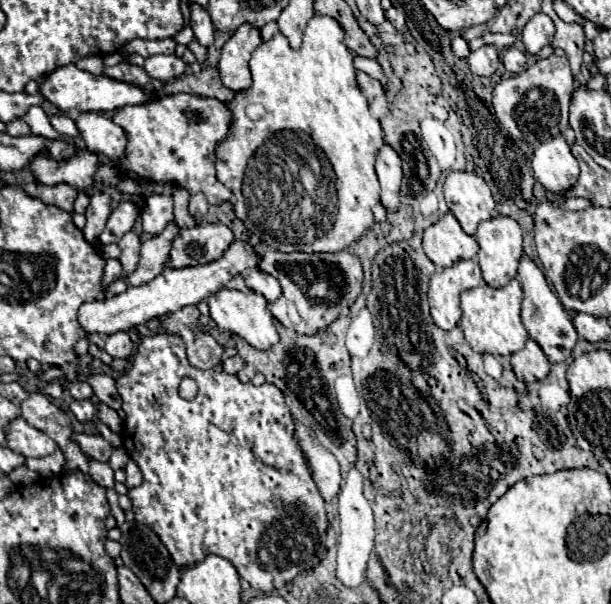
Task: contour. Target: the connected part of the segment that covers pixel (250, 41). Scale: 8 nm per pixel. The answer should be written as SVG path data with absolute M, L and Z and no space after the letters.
M244 24L230 36L230 40L222 48L222 56L218 64L226 88L240 92L252 86L252 74L248 62L250 62L250 54L260 44L262 44L262 36L256 26Z

